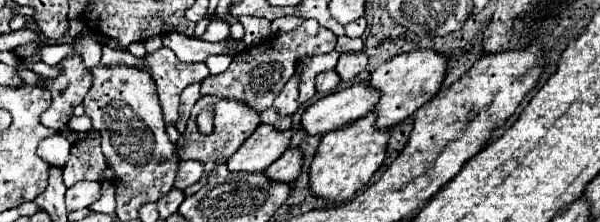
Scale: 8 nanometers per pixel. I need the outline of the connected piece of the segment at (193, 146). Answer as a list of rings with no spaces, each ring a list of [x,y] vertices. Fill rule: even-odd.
[[[203,96],[195,106],[193,106],[193,112],[191,112],[191,118],[187,122],[187,128],[185,132],[181,134],[181,138],[177,140],[177,148],[179,148],[179,156],[181,160],[201,160],[205,164],[203,176],[199,182],[189,186],[184,190],[186,197],[192,196],[198,192],[206,183],[211,170],[215,170],[217,166],[225,164],[227,158],[253,134],[253,130],[257,128],[259,124],[259,114],[251,108],[247,108],[245,104],[239,104],[237,100],[215,100],[215,96]],[[205,108],[213,108],[215,116],[213,116],[213,132],[211,134],[201,134],[199,128],[197,128],[197,114]]]

